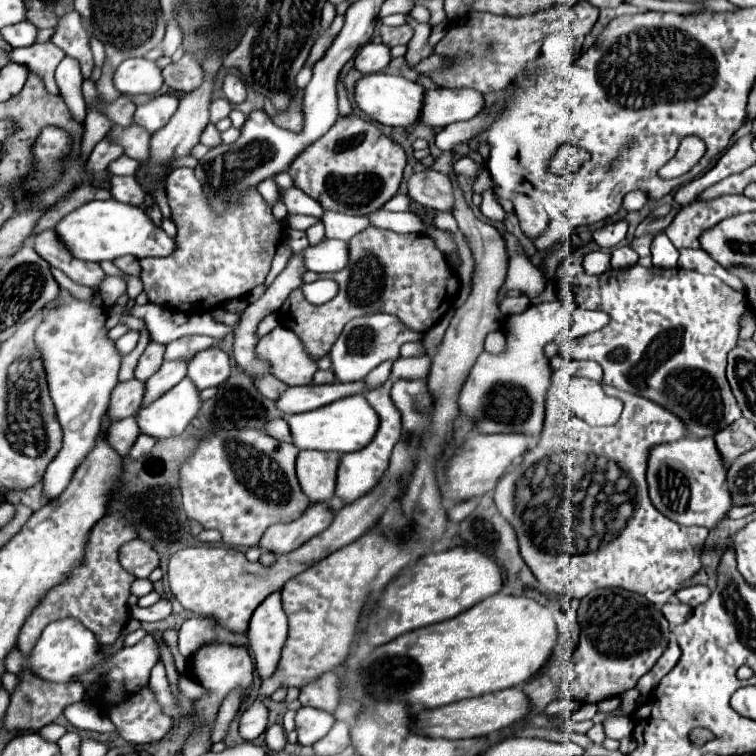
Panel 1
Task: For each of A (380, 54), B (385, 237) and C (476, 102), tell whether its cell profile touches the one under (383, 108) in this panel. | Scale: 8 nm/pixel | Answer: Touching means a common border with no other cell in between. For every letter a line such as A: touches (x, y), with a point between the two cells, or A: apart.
A: touches (373, 73)
B: apart
C: touches (421, 106)

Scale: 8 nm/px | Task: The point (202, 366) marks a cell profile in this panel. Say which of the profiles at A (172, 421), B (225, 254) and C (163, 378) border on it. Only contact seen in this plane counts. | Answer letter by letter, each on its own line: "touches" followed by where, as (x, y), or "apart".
A: touches (193, 383)
B: apart
C: touches (187, 367)

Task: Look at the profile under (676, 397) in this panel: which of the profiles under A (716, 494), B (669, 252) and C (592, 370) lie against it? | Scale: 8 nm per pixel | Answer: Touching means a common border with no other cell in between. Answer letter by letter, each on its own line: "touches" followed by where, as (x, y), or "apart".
A: touches (700, 437)
B: touches (664, 267)
C: touches (601, 368)

